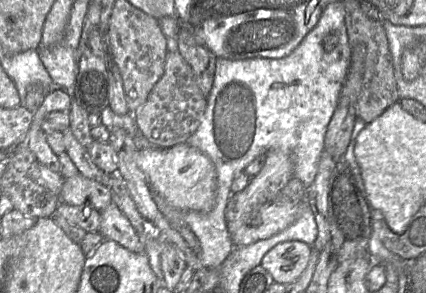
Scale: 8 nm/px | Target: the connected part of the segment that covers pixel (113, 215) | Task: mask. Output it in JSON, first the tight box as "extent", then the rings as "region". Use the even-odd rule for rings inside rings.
{"extent":[100,202,144,253],"region":[[[111,202],[101,211],[100,218],[100,233],[104,239],[116,241],[126,249],[135,253],[144,252],[144,246],[138,234],[129,219],[114,202]]]}

